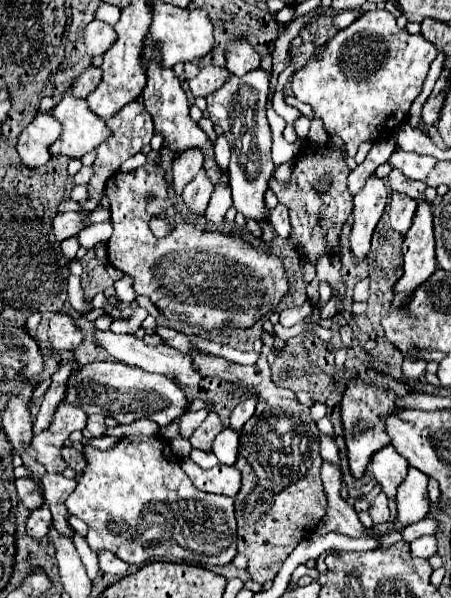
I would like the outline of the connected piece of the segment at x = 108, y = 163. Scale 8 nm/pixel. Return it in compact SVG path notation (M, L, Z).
M139 101L129 103L127 107L123 107L123 109L119 111L119 115L115 115L115 117L111 117L111 119L107 121L107 125L111 127L111 133L113 133L113 135L111 135L111 139L107 139L107 143L101 143L101 145L97 147L97 161L95 161L95 165L93 165L95 175L93 175L93 179L89 181L89 191L91 191L91 199L93 199L93 201L99 201L101 189L105 187L105 181L107 181L115 171L119 171L121 163L123 163L125 159L133 157L135 153L139 153L145 145L149 145L149 141L151 141L151 137L153 137L153 121L151 121L151 115L147 113L147 109L143 107L143 103L139 103Z

